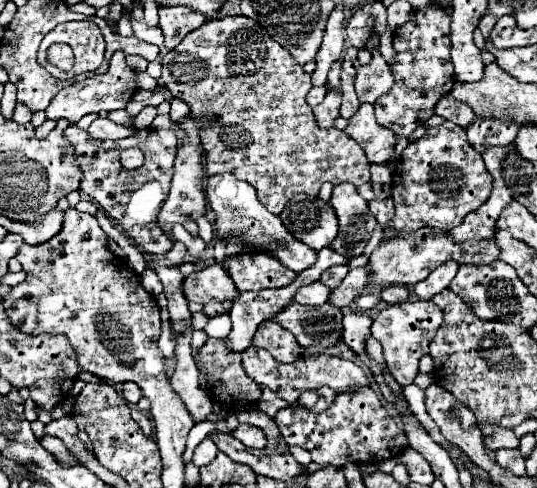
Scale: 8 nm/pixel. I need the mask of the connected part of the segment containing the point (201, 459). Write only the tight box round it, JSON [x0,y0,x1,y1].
[192,441,218,467]

